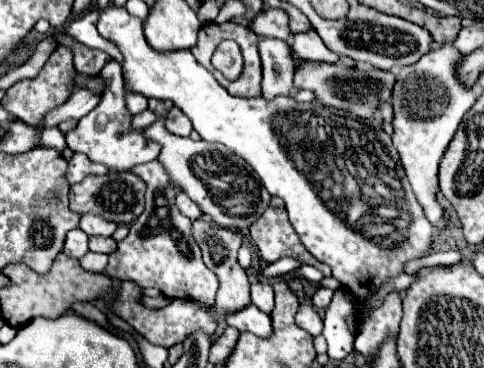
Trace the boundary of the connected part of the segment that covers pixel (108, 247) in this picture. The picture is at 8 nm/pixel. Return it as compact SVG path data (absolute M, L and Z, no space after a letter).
M92 236L90 238L90 250L110 254L110 252L116 250L116 240L114 238L104 238L104 236Z

